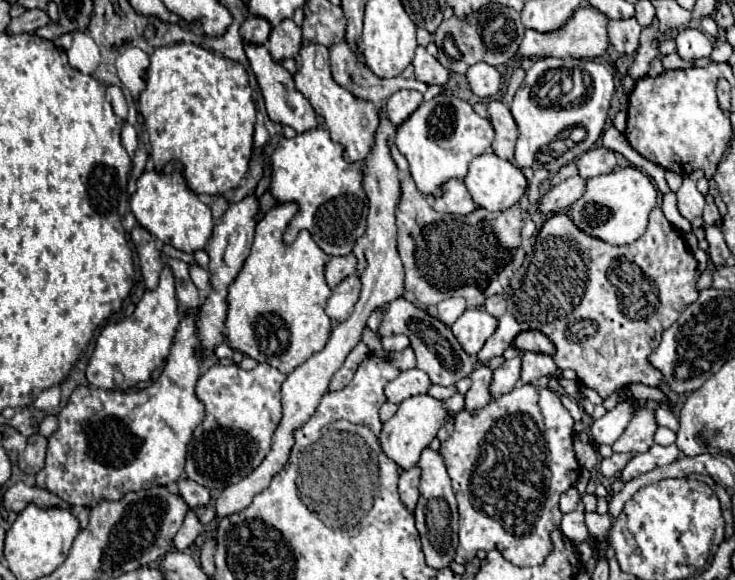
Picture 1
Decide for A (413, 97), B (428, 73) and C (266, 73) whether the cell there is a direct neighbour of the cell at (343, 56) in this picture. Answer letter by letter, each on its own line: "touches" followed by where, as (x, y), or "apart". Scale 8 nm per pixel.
A: touches (402, 89)
B: touches (421, 80)
C: apart

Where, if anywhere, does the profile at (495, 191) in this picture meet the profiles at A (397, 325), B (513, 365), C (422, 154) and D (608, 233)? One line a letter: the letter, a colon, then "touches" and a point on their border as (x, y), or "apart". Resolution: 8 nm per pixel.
A: apart
B: apart
C: touches (473, 160)
D: apart

